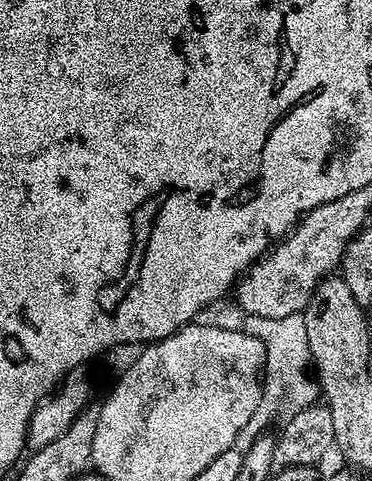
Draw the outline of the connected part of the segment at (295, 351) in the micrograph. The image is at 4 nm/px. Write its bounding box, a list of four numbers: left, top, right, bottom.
[237,314,319,448]

